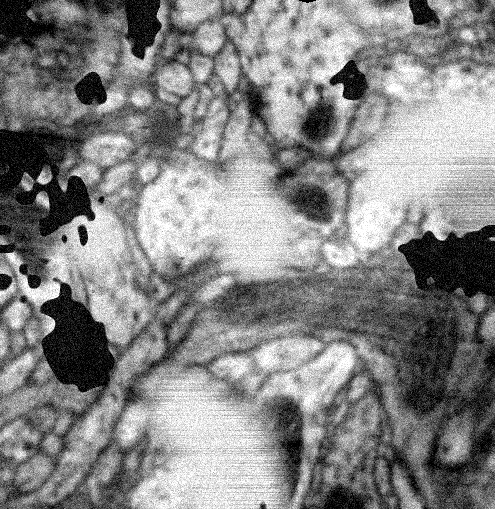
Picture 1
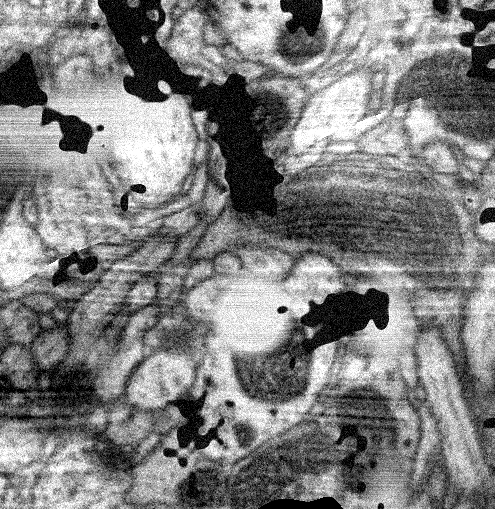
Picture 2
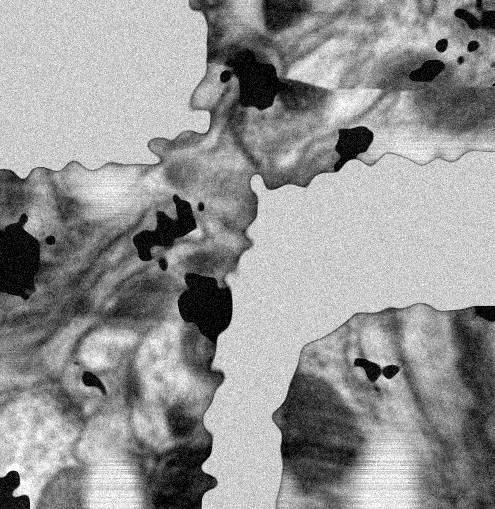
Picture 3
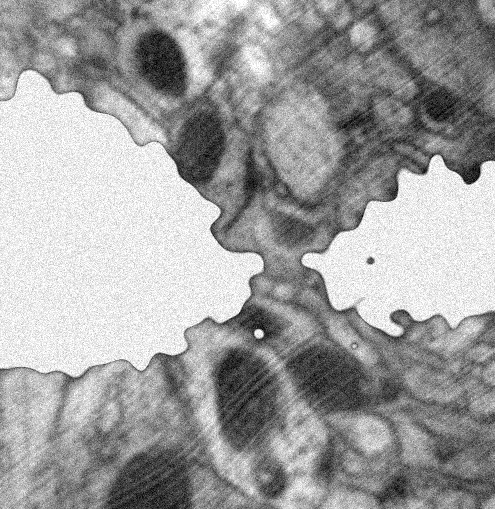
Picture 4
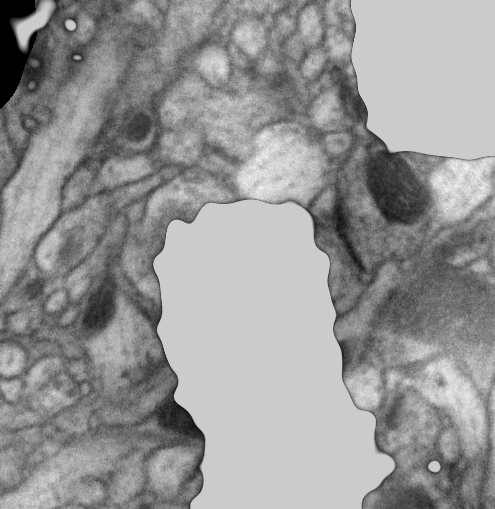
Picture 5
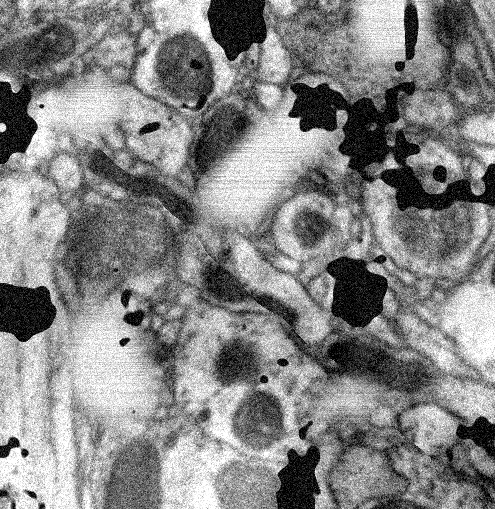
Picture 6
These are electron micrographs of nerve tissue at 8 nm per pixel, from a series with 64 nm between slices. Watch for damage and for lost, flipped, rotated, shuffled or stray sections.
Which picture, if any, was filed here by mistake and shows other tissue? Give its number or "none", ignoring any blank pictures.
none

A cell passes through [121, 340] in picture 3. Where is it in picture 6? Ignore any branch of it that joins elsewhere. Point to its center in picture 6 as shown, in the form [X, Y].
[428, 431]

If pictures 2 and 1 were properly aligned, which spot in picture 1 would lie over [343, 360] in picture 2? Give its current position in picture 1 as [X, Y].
[328, 457]

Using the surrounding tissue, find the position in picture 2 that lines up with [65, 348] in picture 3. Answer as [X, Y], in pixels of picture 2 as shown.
[109, 394]

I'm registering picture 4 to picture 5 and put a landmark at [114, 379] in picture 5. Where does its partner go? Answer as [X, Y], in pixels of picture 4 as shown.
[449, 362]

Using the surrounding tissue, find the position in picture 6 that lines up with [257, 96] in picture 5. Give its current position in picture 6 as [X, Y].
[343, 45]

